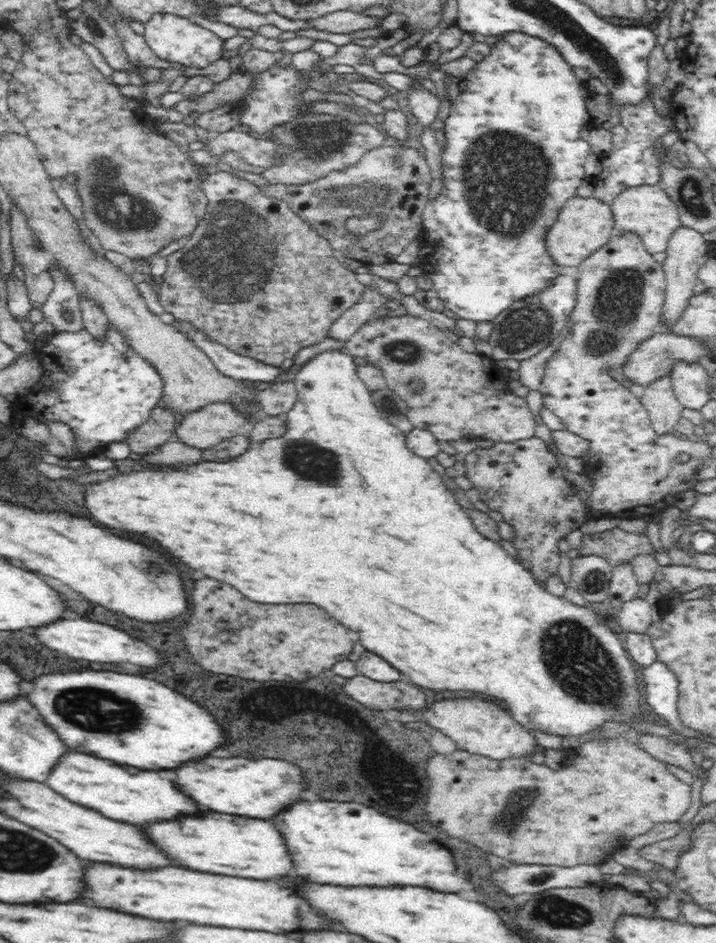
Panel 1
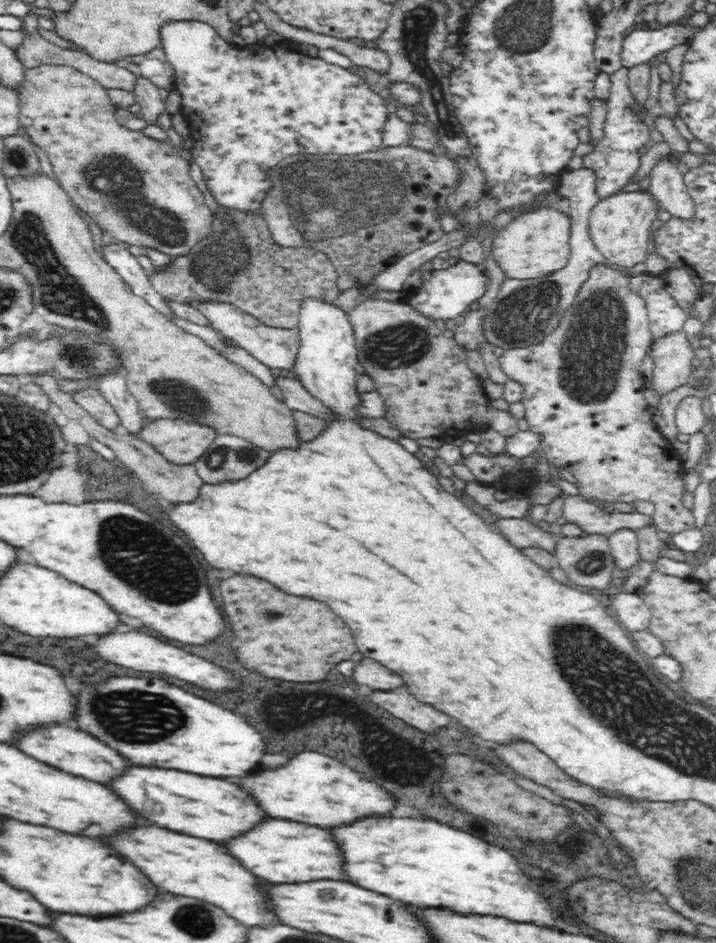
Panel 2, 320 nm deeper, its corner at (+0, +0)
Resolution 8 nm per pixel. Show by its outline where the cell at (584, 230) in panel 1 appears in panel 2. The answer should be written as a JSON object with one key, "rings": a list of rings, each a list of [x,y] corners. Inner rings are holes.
{"rings":[[[550,206],[515,217],[508,225],[502,226],[492,240],[491,251],[494,260],[507,278],[529,279],[546,276],[568,264],[570,256],[570,228],[572,219]]]}

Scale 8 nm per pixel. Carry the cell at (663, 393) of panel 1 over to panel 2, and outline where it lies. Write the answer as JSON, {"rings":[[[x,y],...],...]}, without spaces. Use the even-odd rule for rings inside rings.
{"rings":[[[684,331],[654,339],[650,356],[654,370],[648,385],[660,399],[684,386],[694,370],[694,351]]]}

